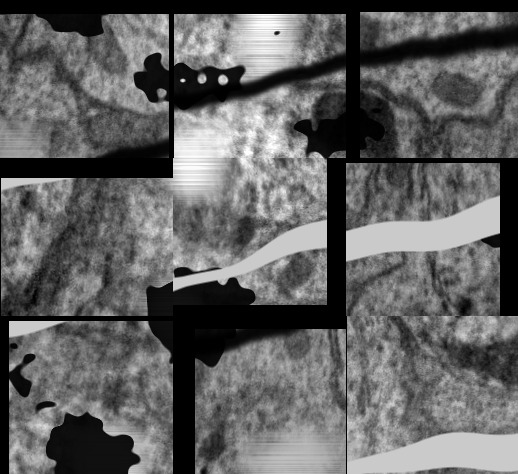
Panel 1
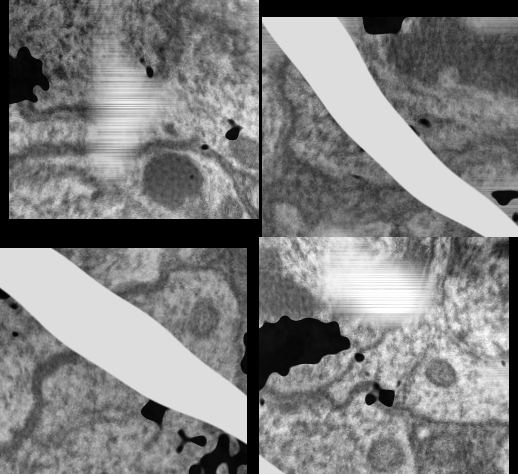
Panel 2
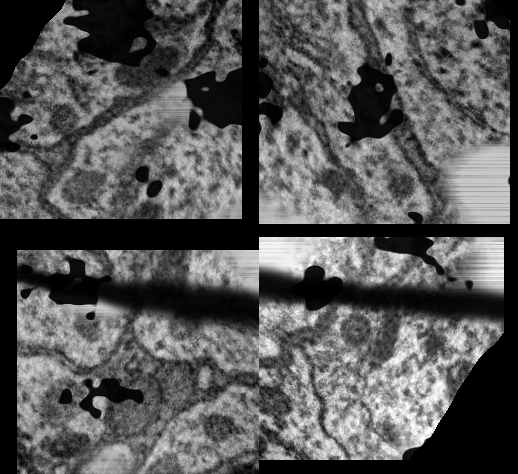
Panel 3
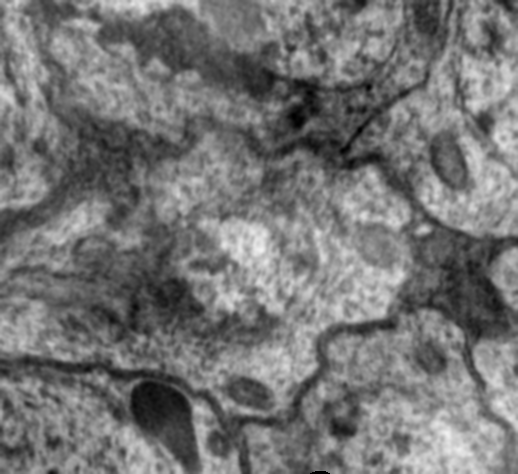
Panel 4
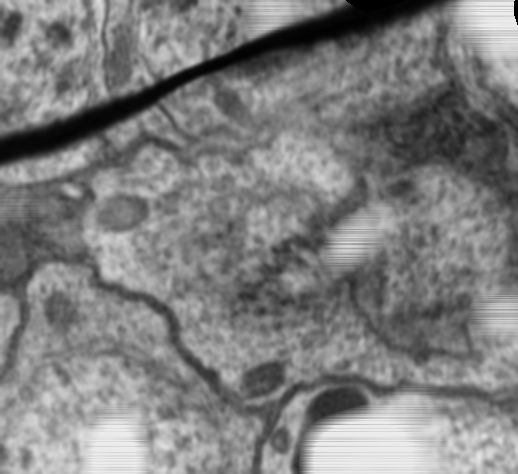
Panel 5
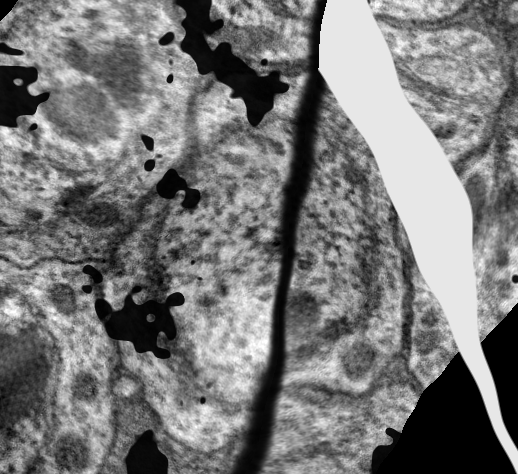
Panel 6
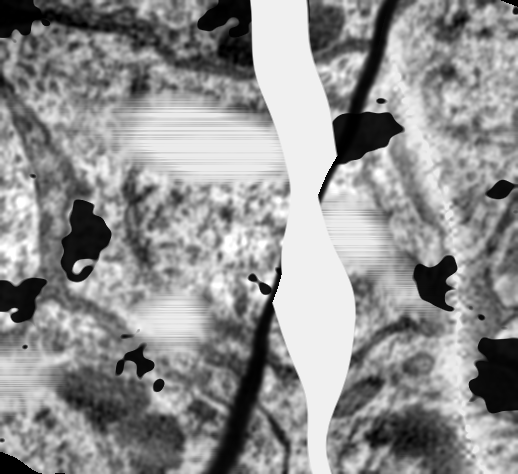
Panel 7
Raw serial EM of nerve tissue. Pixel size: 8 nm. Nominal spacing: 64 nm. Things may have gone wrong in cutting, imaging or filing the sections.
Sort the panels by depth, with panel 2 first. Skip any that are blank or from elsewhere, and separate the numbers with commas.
2, 5, 4, 1, 7, 3, 6

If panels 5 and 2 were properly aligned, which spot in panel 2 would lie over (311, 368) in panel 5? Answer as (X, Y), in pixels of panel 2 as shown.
(205, 138)

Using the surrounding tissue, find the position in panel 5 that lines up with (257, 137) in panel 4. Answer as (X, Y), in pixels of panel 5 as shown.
(256, 115)

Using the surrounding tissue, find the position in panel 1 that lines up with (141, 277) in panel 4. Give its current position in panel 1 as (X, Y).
(321, 20)

